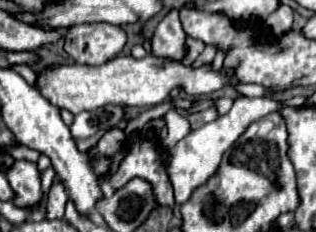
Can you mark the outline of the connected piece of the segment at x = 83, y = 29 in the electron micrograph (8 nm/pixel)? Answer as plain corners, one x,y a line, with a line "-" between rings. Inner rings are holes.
75,25
65,37
65,51
75,63
103,65
123,49
125,39
125,33
117,25

